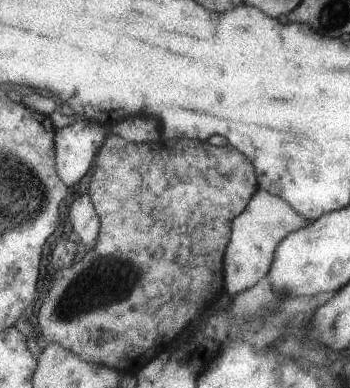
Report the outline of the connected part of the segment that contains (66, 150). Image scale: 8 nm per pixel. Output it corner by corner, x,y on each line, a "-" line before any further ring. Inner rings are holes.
89,119
58,129
55,135
58,173
68,187
91,171
95,155
110,133
108,122
101,124

